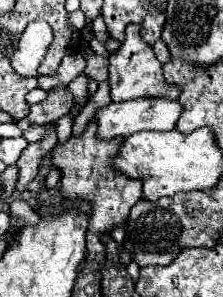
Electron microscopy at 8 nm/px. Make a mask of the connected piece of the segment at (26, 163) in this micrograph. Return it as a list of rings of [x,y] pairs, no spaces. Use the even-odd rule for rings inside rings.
[[[52,123],[52,129],[48,131],[46,139],[38,141],[38,143],[30,143],[20,159],[18,159],[18,181],[16,181],[16,191],[24,193],[30,185],[30,181],[34,181],[34,177],[38,175],[38,167],[40,167],[40,159],[52,151],[56,145],[56,131],[54,131],[54,123]]]

